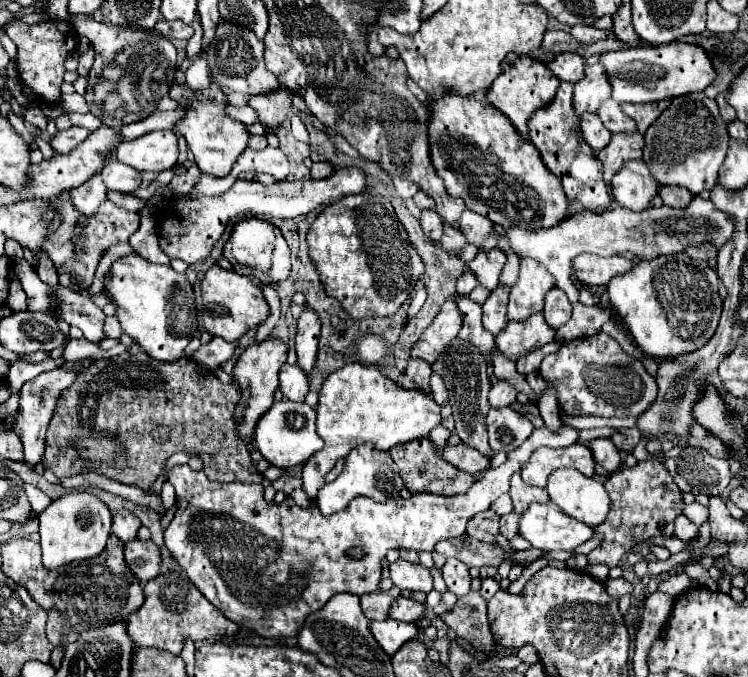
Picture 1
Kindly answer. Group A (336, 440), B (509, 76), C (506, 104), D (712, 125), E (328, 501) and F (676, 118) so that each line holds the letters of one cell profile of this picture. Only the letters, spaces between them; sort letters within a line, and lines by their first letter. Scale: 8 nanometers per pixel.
A
B C
D F
E

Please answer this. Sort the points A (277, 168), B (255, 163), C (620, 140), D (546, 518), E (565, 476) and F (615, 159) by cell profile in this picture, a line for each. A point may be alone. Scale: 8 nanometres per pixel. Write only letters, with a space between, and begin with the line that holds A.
A B
C F
D
E

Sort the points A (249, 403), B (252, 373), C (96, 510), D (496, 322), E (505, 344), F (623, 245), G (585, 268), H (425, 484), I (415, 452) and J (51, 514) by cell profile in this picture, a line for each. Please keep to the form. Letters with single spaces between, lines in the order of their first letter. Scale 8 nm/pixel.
A B
C J
D
E
F
G
H I

